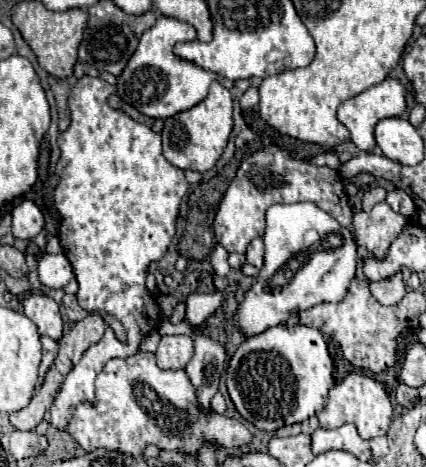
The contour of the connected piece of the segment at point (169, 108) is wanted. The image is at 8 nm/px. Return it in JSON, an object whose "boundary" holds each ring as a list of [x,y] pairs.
{"boundary":[[[160,16],[156,24],[142,34],[138,50],[130,58],[124,72],[118,76],[116,94],[124,102],[132,104],[134,108],[138,108],[142,114],[150,118],[170,118],[204,100],[204,96],[208,96],[208,86],[214,80],[220,80],[221,84],[228,89],[233,88],[234,81],[220,78],[218,74],[208,72],[196,66],[194,62],[182,60],[174,54],[176,42],[186,42],[194,38],[196,38],[196,30],[192,28],[192,24],[170,18],[170,16]]]}

